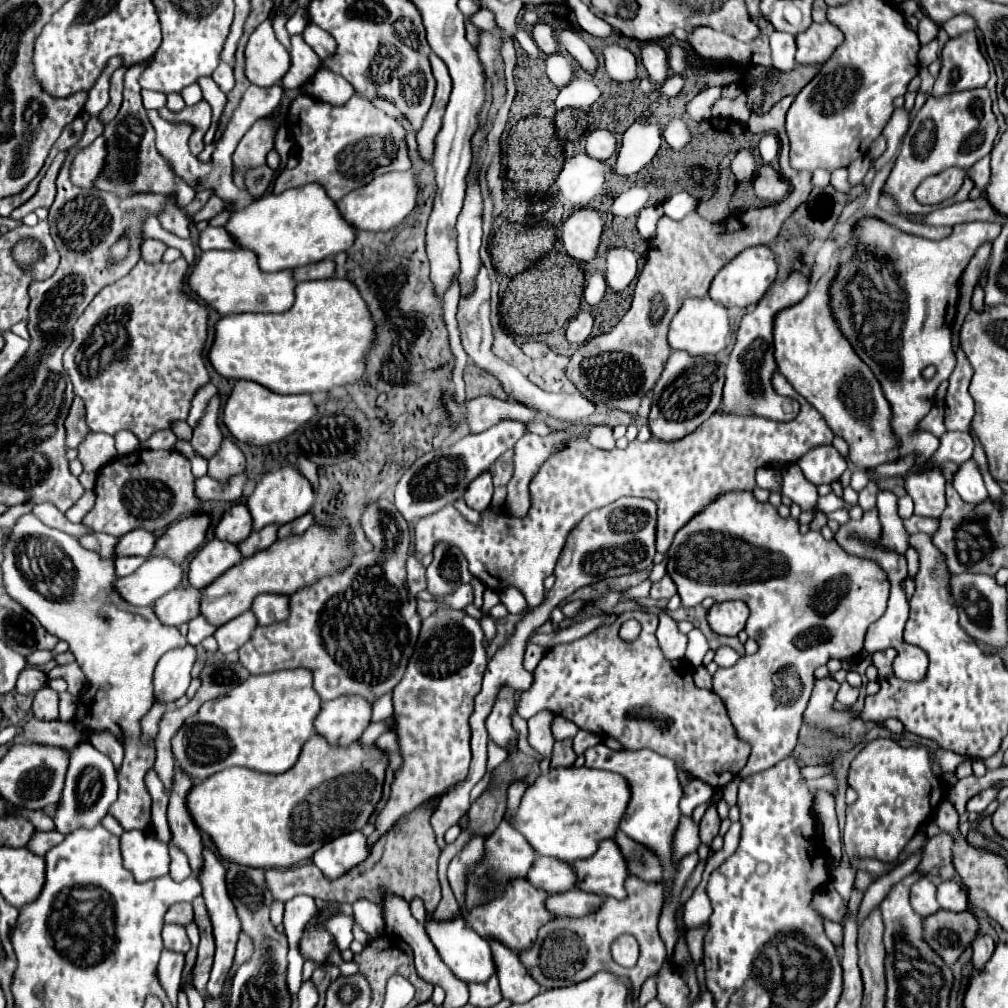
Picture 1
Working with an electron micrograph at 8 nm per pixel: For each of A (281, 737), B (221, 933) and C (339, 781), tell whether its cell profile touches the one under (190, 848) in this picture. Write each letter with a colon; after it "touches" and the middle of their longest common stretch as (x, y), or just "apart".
A: touches (186, 773)
B: touches (203, 861)
C: touches (190, 815)

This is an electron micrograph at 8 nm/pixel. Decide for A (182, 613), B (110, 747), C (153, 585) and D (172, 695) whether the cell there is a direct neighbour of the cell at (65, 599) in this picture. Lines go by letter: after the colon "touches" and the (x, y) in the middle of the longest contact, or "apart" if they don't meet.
A: touches (160, 621)
B: touches (117, 739)
C: touches (125, 600)
D: touches (155, 666)

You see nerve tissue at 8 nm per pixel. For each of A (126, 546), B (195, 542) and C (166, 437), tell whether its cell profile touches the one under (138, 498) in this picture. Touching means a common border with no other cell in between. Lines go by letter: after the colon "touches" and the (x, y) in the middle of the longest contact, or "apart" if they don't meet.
A: touches (140, 528)
B: touches (177, 520)
C: touches (158, 449)

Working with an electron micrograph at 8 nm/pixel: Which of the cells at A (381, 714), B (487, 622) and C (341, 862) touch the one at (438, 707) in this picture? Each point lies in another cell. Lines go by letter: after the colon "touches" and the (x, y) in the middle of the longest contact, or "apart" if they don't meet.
A: touches (392, 705)
B: touches (482, 630)
C: touches (367, 844)

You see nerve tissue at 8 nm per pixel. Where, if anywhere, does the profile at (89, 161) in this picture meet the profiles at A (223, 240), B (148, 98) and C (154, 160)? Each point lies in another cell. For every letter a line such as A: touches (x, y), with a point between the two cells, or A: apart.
A: apart
B: apart
C: touches (105, 160)

